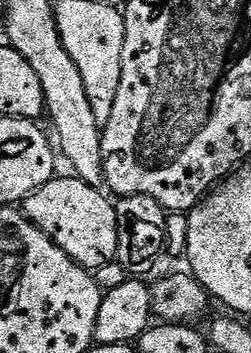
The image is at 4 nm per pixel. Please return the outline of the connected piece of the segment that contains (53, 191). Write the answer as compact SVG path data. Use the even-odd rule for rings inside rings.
M57 177L42 185L33 195L29 195L22 204L22 210L35 227L42 229L42 233L46 233L46 237L50 237L54 245L58 245L58 249L62 249L81 267L87 267L94 273L99 267L105 267L115 260L118 253L116 203L100 187L92 187L77 177Z

